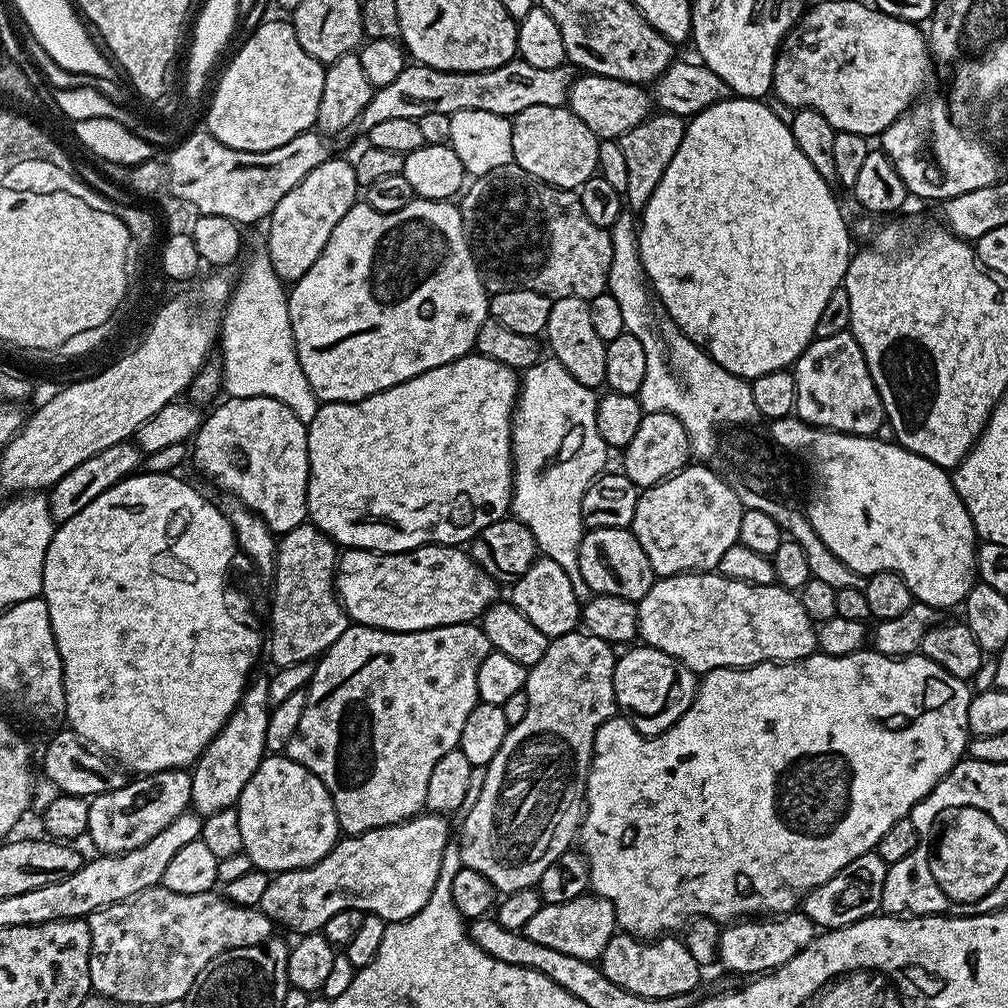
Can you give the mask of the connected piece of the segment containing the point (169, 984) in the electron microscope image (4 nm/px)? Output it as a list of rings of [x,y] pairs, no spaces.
[[[163,886],[142,890],[142,894],[134,894],[134,898],[126,898],[122,902],[111,904],[97,912],[91,912],[86,919],[92,931],[90,934],[90,982],[92,983],[92,992],[95,995],[105,996],[108,1000],[117,1000],[120,1004],[179,1005],[184,997],[188,995],[190,986],[194,986],[194,978],[198,978],[198,974],[202,970],[202,966],[206,966],[206,962],[218,958],[218,954],[222,954],[226,950],[263,944],[265,940],[273,935],[272,931],[274,931],[272,921],[269,920],[265,912],[260,911],[259,907],[247,908],[246,906],[231,904],[230,901],[224,899],[223,895],[217,894],[215,891],[203,892],[202,894],[174,894],[174,890],[166,890]]]

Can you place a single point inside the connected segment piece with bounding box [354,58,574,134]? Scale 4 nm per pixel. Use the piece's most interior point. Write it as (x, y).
(508, 89)

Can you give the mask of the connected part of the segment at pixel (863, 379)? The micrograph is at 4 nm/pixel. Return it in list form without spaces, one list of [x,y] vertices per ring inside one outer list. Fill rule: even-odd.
[[[851,331],[830,334],[830,338],[815,338],[808,349],[801,354],[794,365],[796,378],[796,411],[795,415],[813,428],[826,428],[830,432],[845,432],[855,436],[876,436],[879,428],[885,427],[882,398],[870,378],[862,346],[852,337]]]

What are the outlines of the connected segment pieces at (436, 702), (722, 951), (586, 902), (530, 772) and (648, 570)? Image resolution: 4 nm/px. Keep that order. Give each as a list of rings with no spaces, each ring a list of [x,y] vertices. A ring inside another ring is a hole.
[[[449,622],[446,626],[437,628],[422,628],[419,630],[389,630],[386,628],[369,628],[367,623],[353,623],[330,646],[323,656],[319,657],[316,672],[311,683],[306,688],[302,722],[298,722],[298,730],[290,738],[286,755],[294,762],[306,766],[310,774],[314,774],[326,786],[340,823],[341,833],[357,836],[370,830],[378,830],[386,826],[401,824],[403,820],[410,820],[421,815],[426,802],[426,786],[430,782],[430,774],[442,758],[442,754],[450,754],[450,750],[460,747],[462,726],[466,726],[466,718],[470,718],[470,710],[478,703],[478,666],[482,666],[482,658],[486,658],[493,651],[492,643],[486,638],[483,627],[476,622]]]
[[[793,910],[775,918],[741,918],[727,926],[721,927],[718,942],[719,967],[729,968],[732,972],[742,972],[755,977],[767,974],[773,968],[781,968],[790,962],[818,935],[816,923],[803,910]]]
[[[585,894],[570,902],[544,904],[538,914],[526,922],[522,931],[541,946],[551,946],[561,954],[574,954],[574,958],[596,962],[599,961],[602,950],[606,950],[606,942],[617,935],[618,929],[612,903],[601,896]]]
[[[577,630],[570,634],[555,637],[549,643],[546,654],[542,654],[539,662],[528,668],[528,682],[526,685],[528,709],[526,710],[526,718],[522,718],[522,722],[509,727],[506,742],[502,742],[498,754],[494,754],[492,761],[483,769],[484,781],[481,784],[479,781],[478,791],[475,793],[470,807],[463,813],[463,816],[465,815],[464,825],[460,828],[460,841],[458,841],[461,865],[470,870],[478,870],[482,874],[482,878],[489,880],[496,888],[497,893],[507,894],[523,888],[536,888],[543,872],[546,870],[546,866],[550,866],[550,862],[554,862],[554,858],[558,858],[562,853],[569,851],[573,847],[584,819],[584,809],[586,807],[584,803],[584,784],[588,780],[588,768],[592,765],[594,734],[596,728],[602,726],[602,722],[606,722],[610,717],[617,715],[618,712],[616,699],[614,698],[616,657],[617,653],[614,651],[613,645],[606,643],[602,638],[594,638],[586,631]]]
[[[590,528],[585,531],[578,546],[578,570],[589,593],[597,596],[614,594],[614,598],[626,598],[639,602],[646,598],[650,586],[658,577],[646,558],[646,550],[638,546],[638,538],[631,528]]]

